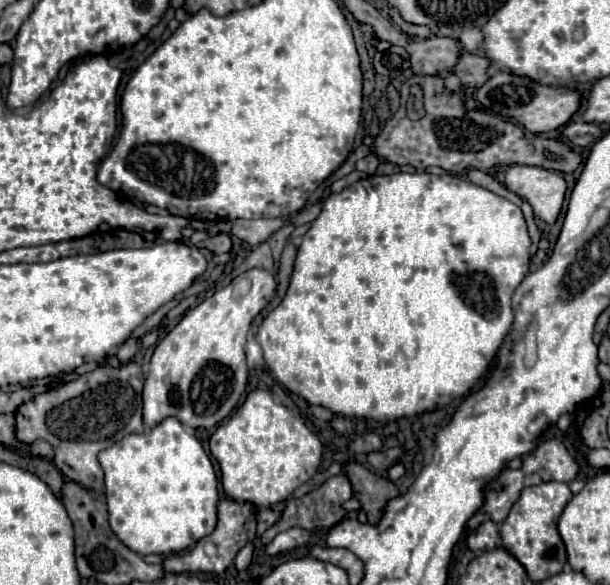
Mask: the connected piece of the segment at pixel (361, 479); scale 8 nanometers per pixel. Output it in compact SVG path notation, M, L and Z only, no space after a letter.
M347 464L345 470L353 484L355 496L361 500L361 508L367 514L369 524L377 526L389 500L399 496L397 486L385 478L373 478L373 474L369 474L369 470L359 464Z

